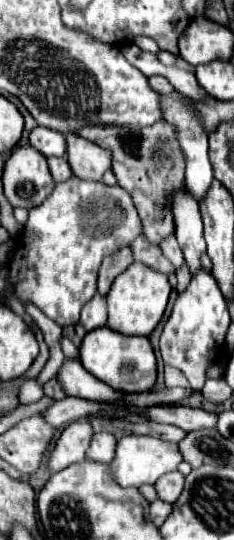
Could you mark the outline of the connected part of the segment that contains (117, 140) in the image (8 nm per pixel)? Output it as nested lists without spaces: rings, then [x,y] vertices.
[[[167,121],[155,123],[153,129],[137,129],[129,125],[89,125],[81,127],[77,135],[111,151],[111,169],[117,177],[119,187],[123,187],[135,203],[135,209],[143,223],[143,235],[155,245],[159,245],[169,235],[175,235],[175,221],[169,203],[171,193],[177,195],[185,185],[185,155],[179,147],[177,127],[171,127]]]

